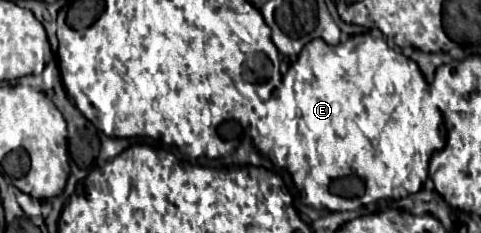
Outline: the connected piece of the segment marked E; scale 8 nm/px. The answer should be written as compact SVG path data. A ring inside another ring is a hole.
M367 32L350 36L346 43L340 45L328 45L320 39L314 39L308 43L308 51L304 45L296 63L280 71L283 77L280 85L260 85L260 89L268 89L268 93L272 93L266 101L258 97L252 83L244 81L242 75L230 73L230 77L234 87L250 85L250 93L242 95L242 99L246 99L242 105L251 106L248 133L252 137L254 149L266 155L274 165L290 171L298 183L304 205L328 211L354 211L360 205L380 199L402 199L422 187L422 183L428 179L430 157L434 151L444 147L444 137L442 113L432 105L428 83L412 59L404 57L396 49L390 49L383 36ZM418 153L420 185L418 179L412 179L412 163Z

